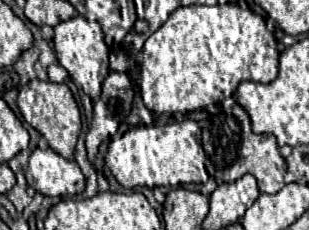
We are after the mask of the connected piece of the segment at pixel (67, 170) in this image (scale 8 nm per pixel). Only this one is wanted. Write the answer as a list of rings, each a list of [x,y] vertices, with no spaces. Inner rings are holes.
[[[34,149],[26,169],[32,189],[50,197],[74,197],[84,191],[86,179],[76,161],[60,157],[52,149]]]

